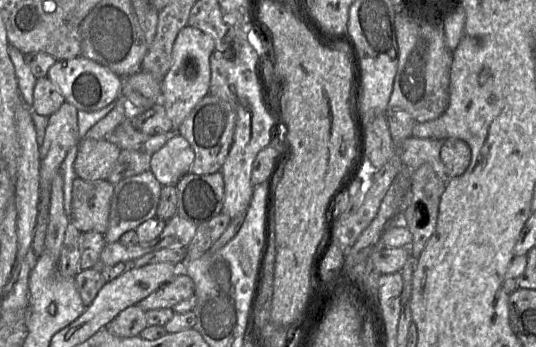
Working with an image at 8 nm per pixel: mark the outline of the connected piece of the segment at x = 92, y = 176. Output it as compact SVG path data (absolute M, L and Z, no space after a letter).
M84 138L78 143L75 173L85 181L107 179L119 154L120 148L109 139Z

